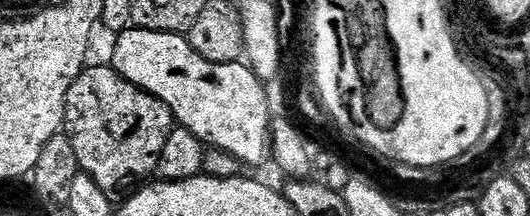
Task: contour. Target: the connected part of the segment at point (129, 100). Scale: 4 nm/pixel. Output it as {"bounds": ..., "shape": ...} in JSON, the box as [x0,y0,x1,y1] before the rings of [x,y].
{"bounds":[64,66,176,194],"shape":[[[87,66],[82,69],[66,95],[64,118],[64,134],[72,142],[72,150],[76,150],[79,169],[90,175],[92,182],[96,182],[100,190],[111,194],[117,193],[117,188],[122,188],[133,180],[145,181],[145,176],[149,172],[151,175],[157,169],[160,150],[164,150],[164,142],[168,142],[168,134],[176,126],[169,106],[160,102],[160,98],[148,94],[143,88],[128,82],[113,66]]]}

